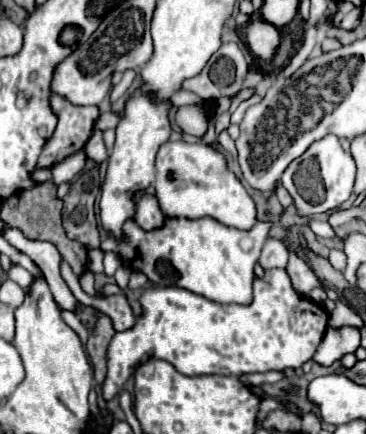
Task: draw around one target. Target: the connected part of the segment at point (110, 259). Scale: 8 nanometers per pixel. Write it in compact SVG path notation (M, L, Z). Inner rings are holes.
M104 252L104 273L112 276L118 270L118 266L122 266L120 258L114 252Z

